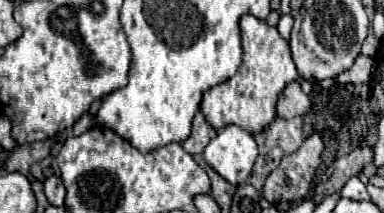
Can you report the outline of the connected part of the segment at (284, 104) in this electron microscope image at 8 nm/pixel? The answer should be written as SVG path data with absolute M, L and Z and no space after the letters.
M291 82L277 100L277 116L285 120L303 116L309 108L311 108L311 98L301 90L299 82Z

